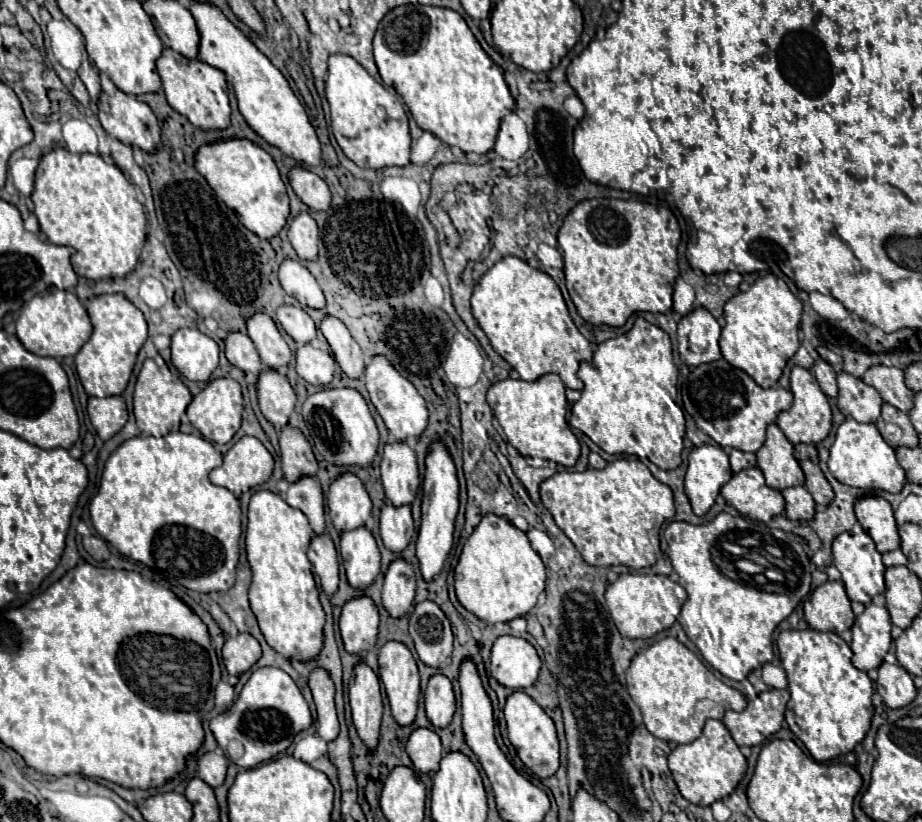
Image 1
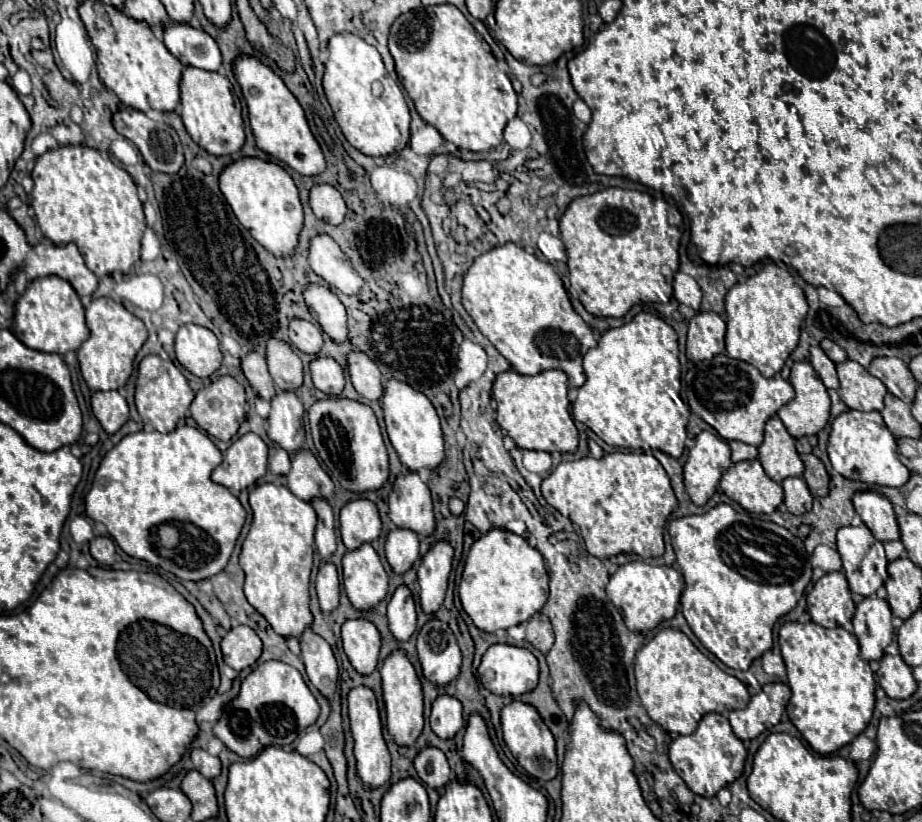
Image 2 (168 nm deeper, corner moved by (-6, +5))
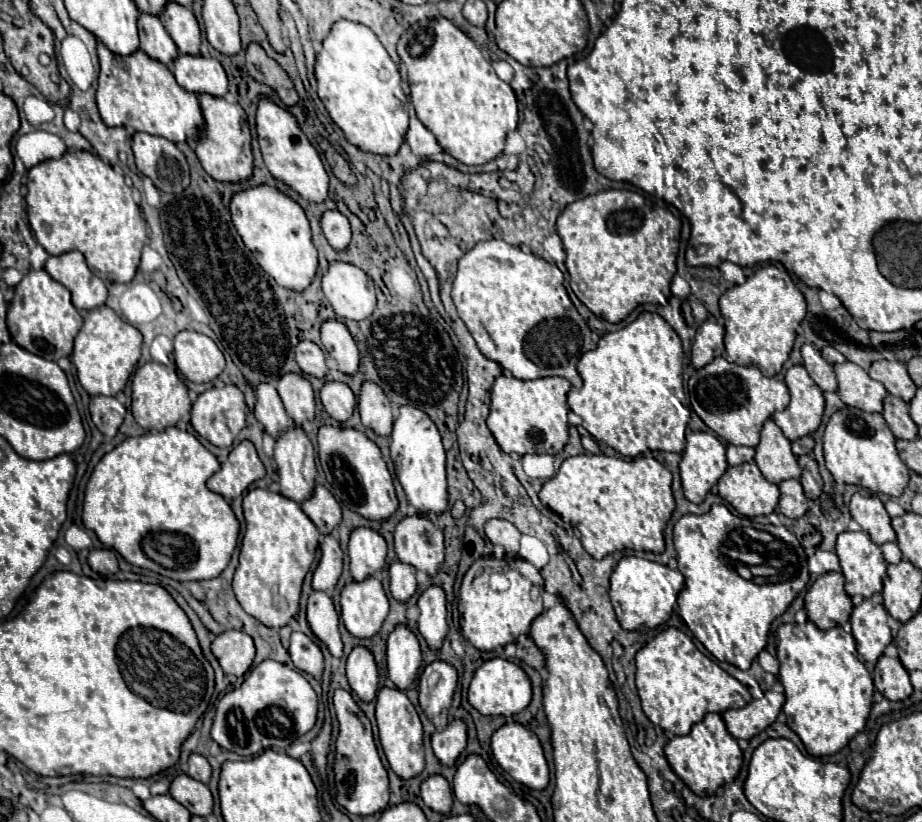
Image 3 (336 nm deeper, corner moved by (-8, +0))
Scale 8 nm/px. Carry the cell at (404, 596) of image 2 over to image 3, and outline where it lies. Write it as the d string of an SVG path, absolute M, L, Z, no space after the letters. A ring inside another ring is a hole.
M400 624L388 636L386 664L388 664L388 678L394 682L394 688L402 692L414 688L418 670L422 666L422 656L418 638L412 634L408 626Z

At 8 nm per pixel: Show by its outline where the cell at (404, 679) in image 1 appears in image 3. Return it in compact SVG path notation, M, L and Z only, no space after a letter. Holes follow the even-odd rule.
M382 688L376 698L376 722L380 730L380 744L386 760L394 774L402 780L410 780L424 770L424 746L422 746L422 724L418 712L410 704L404 692L396 688Z

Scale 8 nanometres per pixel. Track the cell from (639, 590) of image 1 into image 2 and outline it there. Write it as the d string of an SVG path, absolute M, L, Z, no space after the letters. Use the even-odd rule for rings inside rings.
M630 561L618 567L618 571L610 577L606 591L610 601L622 611L626 627L630 631L644 631L654 629L676 615L680 595L684 591L684 577L672 567L656 567L644 561Z

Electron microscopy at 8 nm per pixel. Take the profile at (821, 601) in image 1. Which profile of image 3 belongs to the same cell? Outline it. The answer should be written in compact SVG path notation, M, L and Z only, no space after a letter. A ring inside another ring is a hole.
M828 572L816 578L804 598L808 618L820 628L828 630L848 622L852 614L852 600L844 592L844 574Z

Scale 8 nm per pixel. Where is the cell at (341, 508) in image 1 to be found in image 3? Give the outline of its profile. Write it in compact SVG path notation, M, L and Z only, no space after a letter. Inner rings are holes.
M356 528L350 536L348 556L350 556L352 580L362 582L384 568L386 542L378 532L370 528Z

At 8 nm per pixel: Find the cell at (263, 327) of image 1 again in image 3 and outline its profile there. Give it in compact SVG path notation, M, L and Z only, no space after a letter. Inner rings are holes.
M288 374L278 380L276 386L284 408L288 416L294 420L296 426L302 426L304 422L312 422L316 418L316 404L314 404L314 392L306 378L298 374Z

